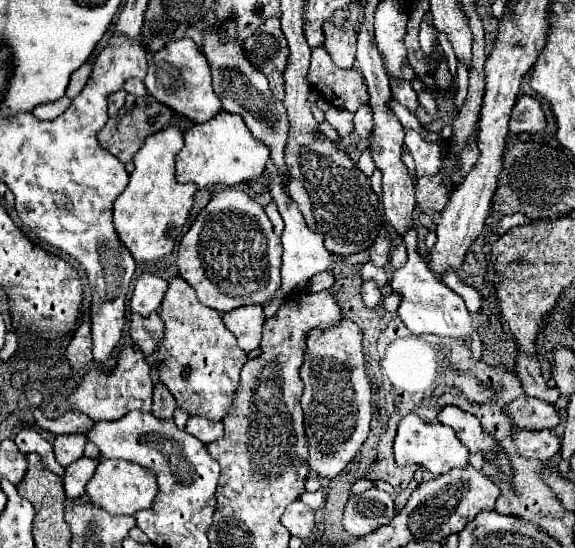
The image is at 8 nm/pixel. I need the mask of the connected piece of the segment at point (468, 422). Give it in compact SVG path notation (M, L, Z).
M443 406L443 410L439 412L437 420L441 424L451 426L455 430L457 438L471 450L471 454L475 454L475 452L489 454L489 452L495 452L497 450L499 452L497 458L495 456L487 456L487 458L493 458L503 472L509 468L507 456L501 452L501 448L495 444L495 440L489 434L483 432L479 420L473 414L469 414L465 410L459 410L457 406Z

